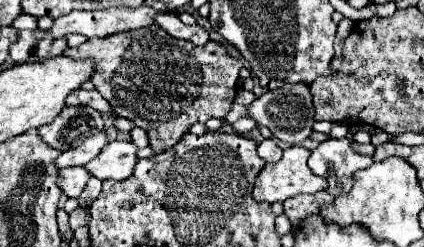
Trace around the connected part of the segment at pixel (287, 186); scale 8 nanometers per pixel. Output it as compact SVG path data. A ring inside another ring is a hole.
M288 147L278 163L266 163L266 167L258 173L252 197L262 203L286 201L298 193L318 193L324 191L326 179L314 175L308 167L310 151L306 147Z

